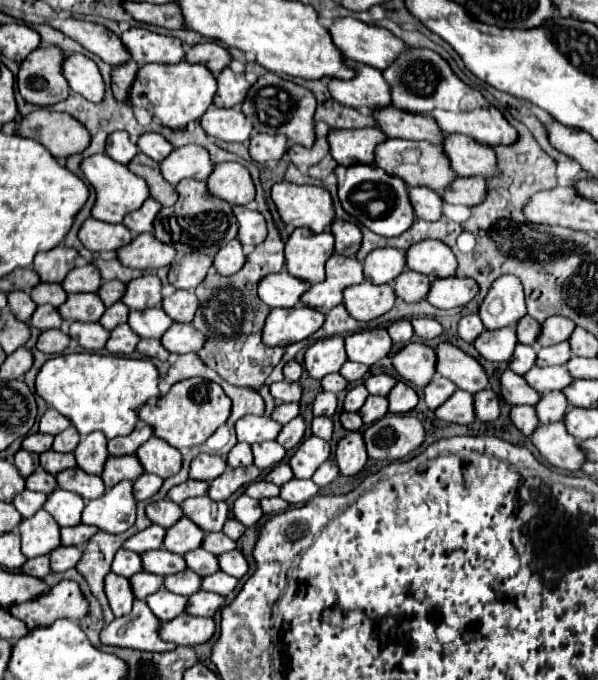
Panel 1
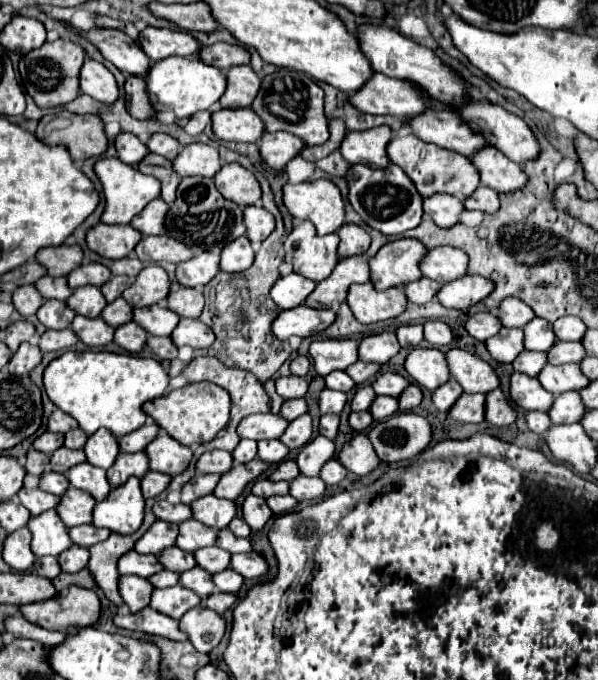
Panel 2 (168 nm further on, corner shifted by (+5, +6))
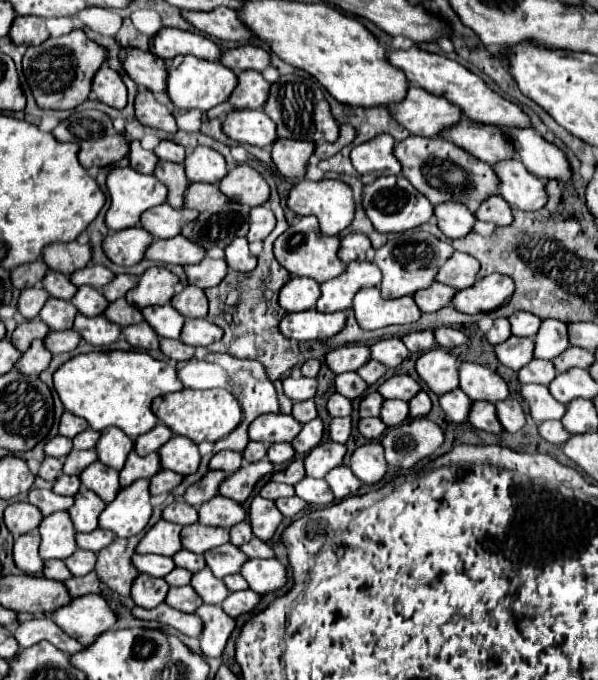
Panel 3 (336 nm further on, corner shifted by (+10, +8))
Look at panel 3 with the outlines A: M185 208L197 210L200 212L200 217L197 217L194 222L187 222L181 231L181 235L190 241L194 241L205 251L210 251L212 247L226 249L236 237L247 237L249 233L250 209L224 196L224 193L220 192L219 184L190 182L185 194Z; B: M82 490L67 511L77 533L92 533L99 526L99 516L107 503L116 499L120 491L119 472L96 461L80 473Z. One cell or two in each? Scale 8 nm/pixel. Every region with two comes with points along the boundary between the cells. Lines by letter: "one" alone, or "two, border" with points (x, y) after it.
A: one
B: two, border (82, 489), (87, 487), (93, 490), (106, 503)

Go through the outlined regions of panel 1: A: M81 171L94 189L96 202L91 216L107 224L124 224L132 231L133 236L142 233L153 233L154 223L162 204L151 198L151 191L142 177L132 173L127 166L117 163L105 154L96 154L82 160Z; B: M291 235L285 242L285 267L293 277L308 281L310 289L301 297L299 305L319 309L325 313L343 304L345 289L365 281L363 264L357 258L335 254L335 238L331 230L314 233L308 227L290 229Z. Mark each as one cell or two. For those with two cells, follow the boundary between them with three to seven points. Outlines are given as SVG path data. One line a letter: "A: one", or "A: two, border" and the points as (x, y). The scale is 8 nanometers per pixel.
A: two, border (150, 198), (136, 211), (132, 211), (122, 221), (123, 223)
B: two, border (334, 254), (324, 265), (324, 277), (319, 282), (311, 285)

